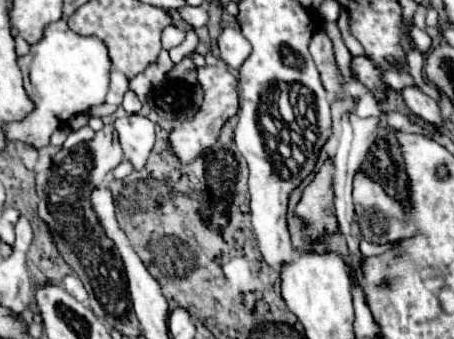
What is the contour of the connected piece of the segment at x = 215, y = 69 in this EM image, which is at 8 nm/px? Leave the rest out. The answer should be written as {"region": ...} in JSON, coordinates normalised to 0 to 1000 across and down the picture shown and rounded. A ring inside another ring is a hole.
{"region":[[[454,189],[432,201],[432,212],[441,260],[449,265],[449,301],[441,307],[441,324],[432,324],[423,354],[401,360],[396,372],[370,389],[370,437],[396,472],[396,484],[419,484],[445,454],[454,454],[454,442],[463,442],[480,419],[485,383],[498,366],[498,354],[507,354],[524,330],[524,265],[520,265],[524,236],[507,218],[502,195]]]}

